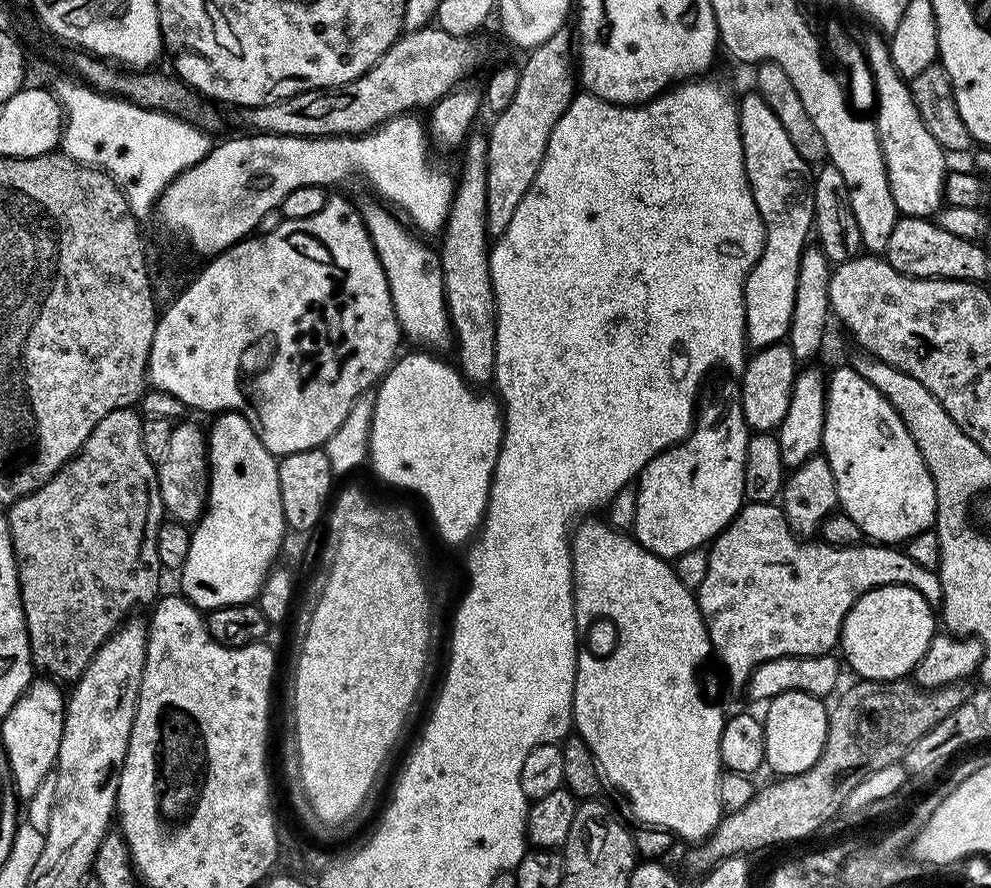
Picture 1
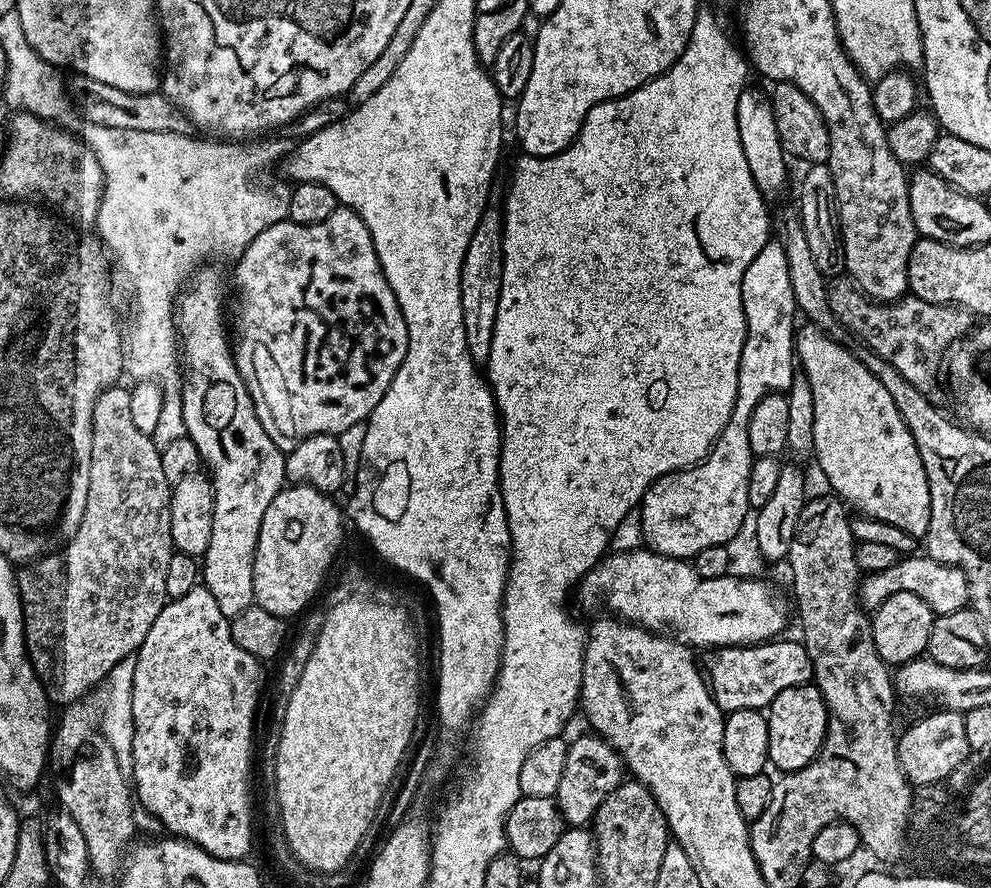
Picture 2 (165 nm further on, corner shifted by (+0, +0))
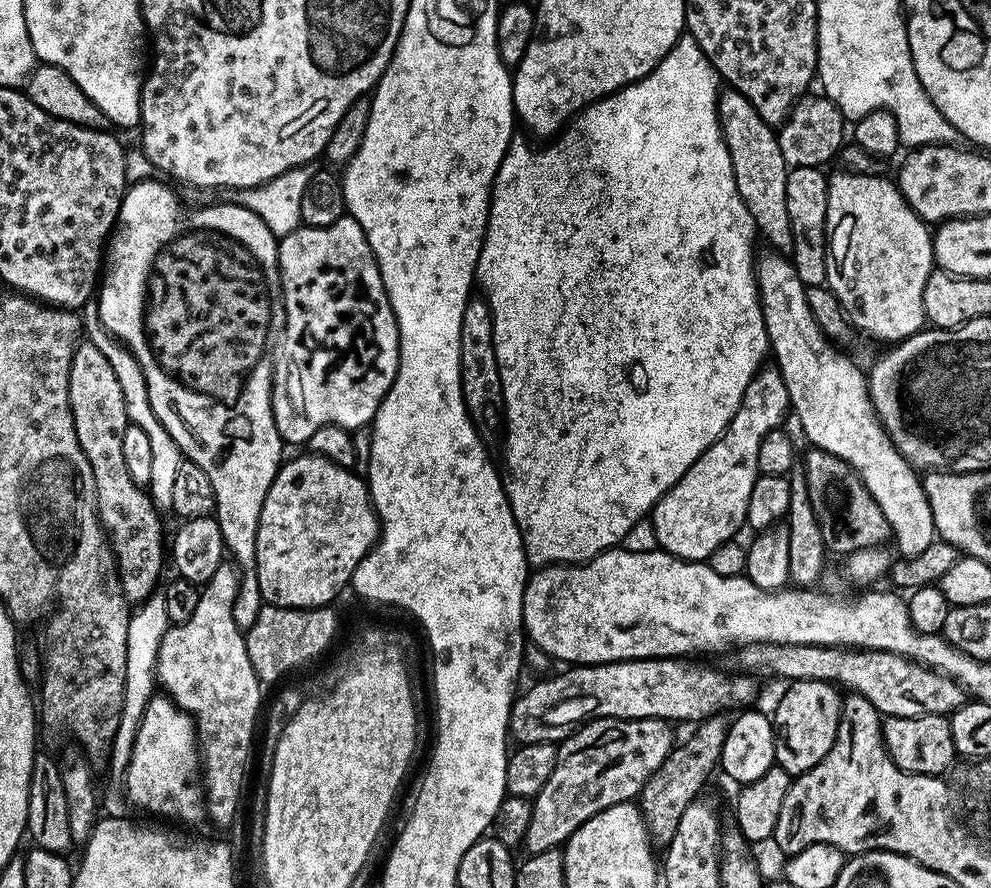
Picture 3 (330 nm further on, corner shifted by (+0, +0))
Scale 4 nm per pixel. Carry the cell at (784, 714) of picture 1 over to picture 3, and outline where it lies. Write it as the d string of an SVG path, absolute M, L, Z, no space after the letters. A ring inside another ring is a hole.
M794 680L787 685L784 697L776 704L776 764L787 772L799 774L818 766L834 746L840 721L842 696L837 685L813 680Z

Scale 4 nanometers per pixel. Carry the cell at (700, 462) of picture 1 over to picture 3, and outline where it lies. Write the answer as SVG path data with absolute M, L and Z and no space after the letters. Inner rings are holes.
M761 367L750 386L746 388L746 394L724 433L696 459L694 466L690 466L690 470L682 474L679 482L652 509L650 519L657 534L658 545L663 551L677 556L679 560L704 562L710 554L714 554L714 550L718 550L718 546L722 546L722 542L733 539L737 535L736 531L745 527L750 506L750 490L754 490L754 482L757 476L761 475L758 454L762 450L762 442L766 434L785 423L784 415L789 415L789 412L786 382L779 368Z

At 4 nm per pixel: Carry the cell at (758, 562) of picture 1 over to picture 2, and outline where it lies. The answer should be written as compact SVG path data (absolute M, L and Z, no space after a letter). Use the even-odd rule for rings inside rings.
M908 554L897 559L894 566L887 570L869 572L861 579L858 589L860 603L865 609L875 610L886 602L894 594L905 592L914 594L930 606L930 610L936 615L954 614L954 610L962 610L969 607L968 579L961 568L955 568L953 564L943 564L927 554Z

